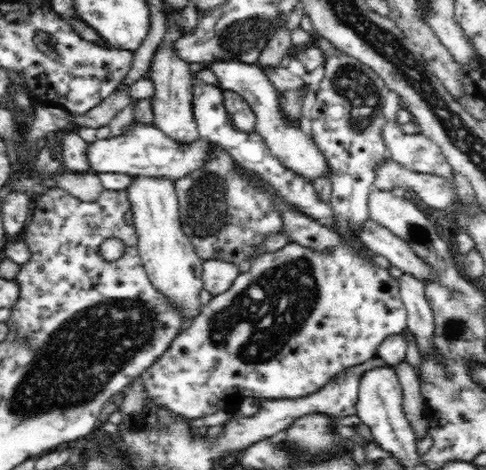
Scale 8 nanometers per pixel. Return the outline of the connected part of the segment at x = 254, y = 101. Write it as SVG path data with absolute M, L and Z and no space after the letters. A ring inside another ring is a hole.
M220 59L210 63L209 69L216 75L220 87L224 90L236 91L248 101L248 105L251 106L251 110L254 111L257 118L256 132L264 137L271 150L270 153L274 157L278 157L284 166L294 169L294 173L308 178L313 184L316 178L326 178L326 175L331 178L326 157L315 146L311 136L306 135L297 126L293 128L287 118L281 114L276 88L258 64L245 63L236 59L224 59L223 61Z

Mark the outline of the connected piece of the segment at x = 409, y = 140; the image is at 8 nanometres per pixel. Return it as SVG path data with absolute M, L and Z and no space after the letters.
M386 122L382 128L387 158L404 168L422 174L442 175L454 183L453 168L443 155L441 147L428 135L420 132L406 134L398 122Z

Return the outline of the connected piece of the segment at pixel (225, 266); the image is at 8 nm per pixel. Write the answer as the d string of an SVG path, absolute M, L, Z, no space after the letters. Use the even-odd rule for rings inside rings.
M224 260L202 262L203 288L208 290L212 297L228 290L238 275L238 264L231 264Z

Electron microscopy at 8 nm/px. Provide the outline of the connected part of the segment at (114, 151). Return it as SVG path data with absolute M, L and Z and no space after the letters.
M136 122L126 133L91 142L87 146L87 162L94 173L118 172L132 178L146 175L147 178L171 178L173 182L178 182L180 178L186 178L190 171L200 169L212 146L213 143L202 138L191 144L181 144L165 136L156 126Z

